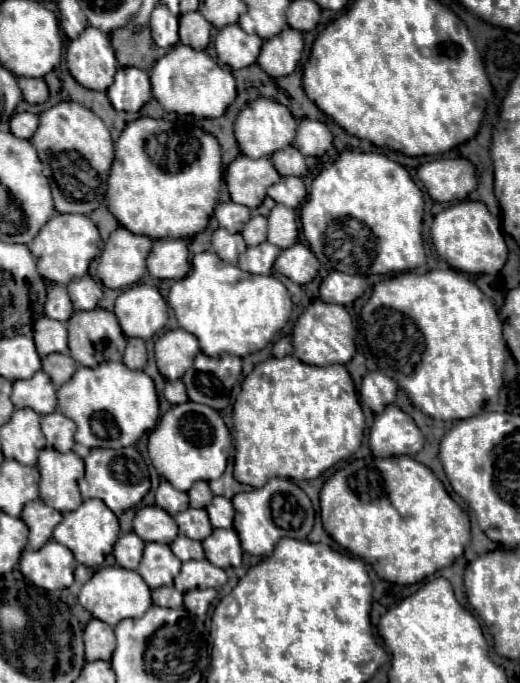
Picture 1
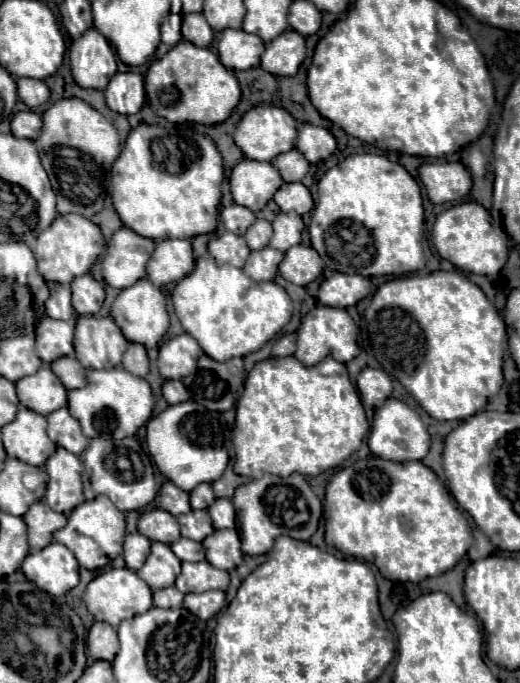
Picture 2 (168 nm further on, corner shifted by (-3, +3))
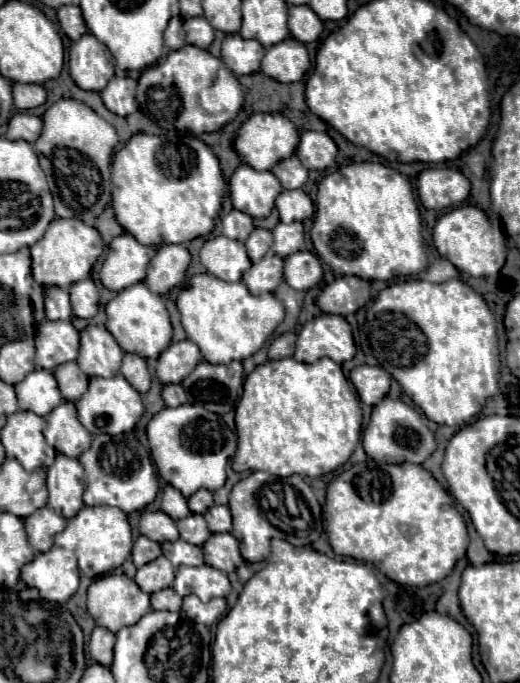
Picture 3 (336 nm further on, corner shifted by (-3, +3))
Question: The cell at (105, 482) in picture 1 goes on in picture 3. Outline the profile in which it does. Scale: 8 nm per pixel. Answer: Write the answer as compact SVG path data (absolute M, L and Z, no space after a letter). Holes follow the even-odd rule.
M133 433L125 437L111 437L111 435L93 437L91 447L79 457L79 461L85 467L87 489L83 501L89 507L113 505L125 513L131 513L153 503L153 499L157 497L159 479L155 475L147 449L137 441Z

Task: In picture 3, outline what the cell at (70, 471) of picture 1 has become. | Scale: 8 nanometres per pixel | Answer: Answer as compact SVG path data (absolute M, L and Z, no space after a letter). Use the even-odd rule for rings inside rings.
M57 455L55 463L47 469L47 489L49 489L49 507L63 515L65 519L71 519L77 515L77 511L83 507L83 467L77 459L71 459L67 455Z

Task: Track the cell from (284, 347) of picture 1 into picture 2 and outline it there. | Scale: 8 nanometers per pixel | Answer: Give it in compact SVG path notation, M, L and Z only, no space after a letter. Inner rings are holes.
M289 333L289 335L283 335L275 347L273 347L273 357L287 357L287 355L293 355L295 351L295 335Z

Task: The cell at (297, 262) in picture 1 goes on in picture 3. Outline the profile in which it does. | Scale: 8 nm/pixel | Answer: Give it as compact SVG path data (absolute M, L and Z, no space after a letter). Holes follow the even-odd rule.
M297 251L285 257L285 281L297 289L307 291L323 279L323 267L311 251Z

